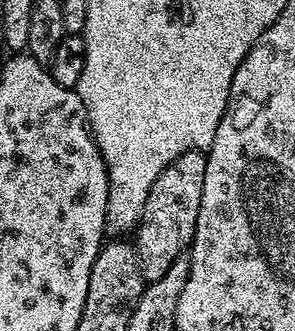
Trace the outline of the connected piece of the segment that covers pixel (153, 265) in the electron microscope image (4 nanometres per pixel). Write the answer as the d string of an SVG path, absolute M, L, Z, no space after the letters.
M203 151L187 152L174 158L174 162L154 178L154 186L150 186L146 206L140 211L140 222L134 232L136 257L146 282L162 278L162 274L166 274L191 245L198 222L198 206L202 202L202 182L206 182L207 161Z

